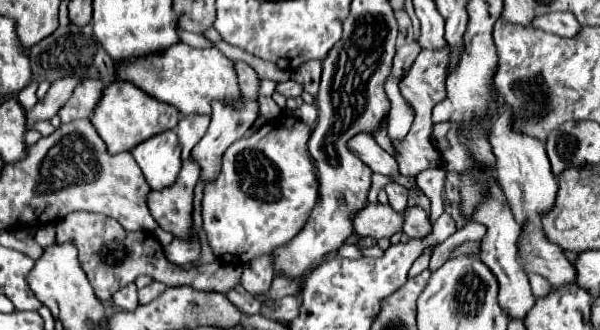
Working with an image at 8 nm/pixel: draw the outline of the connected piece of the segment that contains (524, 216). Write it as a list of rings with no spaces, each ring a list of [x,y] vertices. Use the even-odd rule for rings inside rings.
[[[506,105],[502,109],[502,117],[494,121],[494,129],[490,131],[490,143],[496,155],[496,179],[512,207],[516,223],[524,225],[528,219],[538,219],[554,205],[558,191],[556,177],[546,157],[544,141],[538,141],[528,133],[514,133],[514,129],[510,129],[510,105]]]

